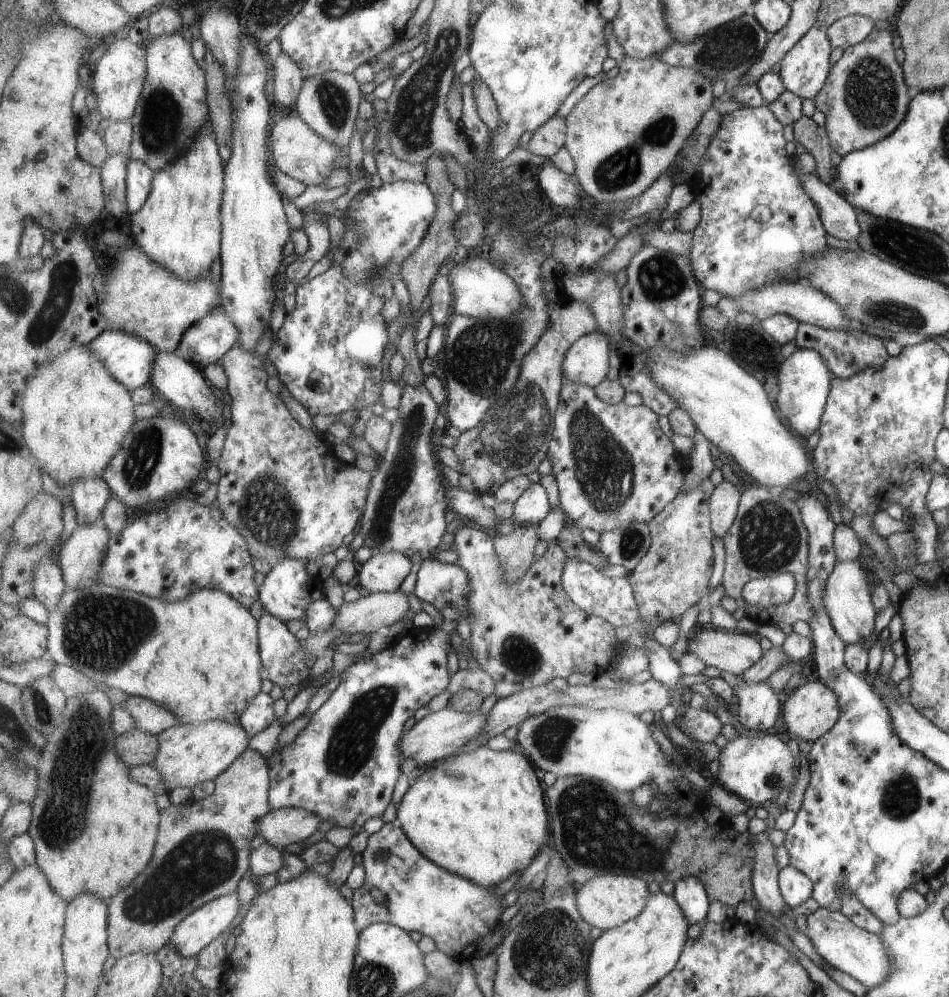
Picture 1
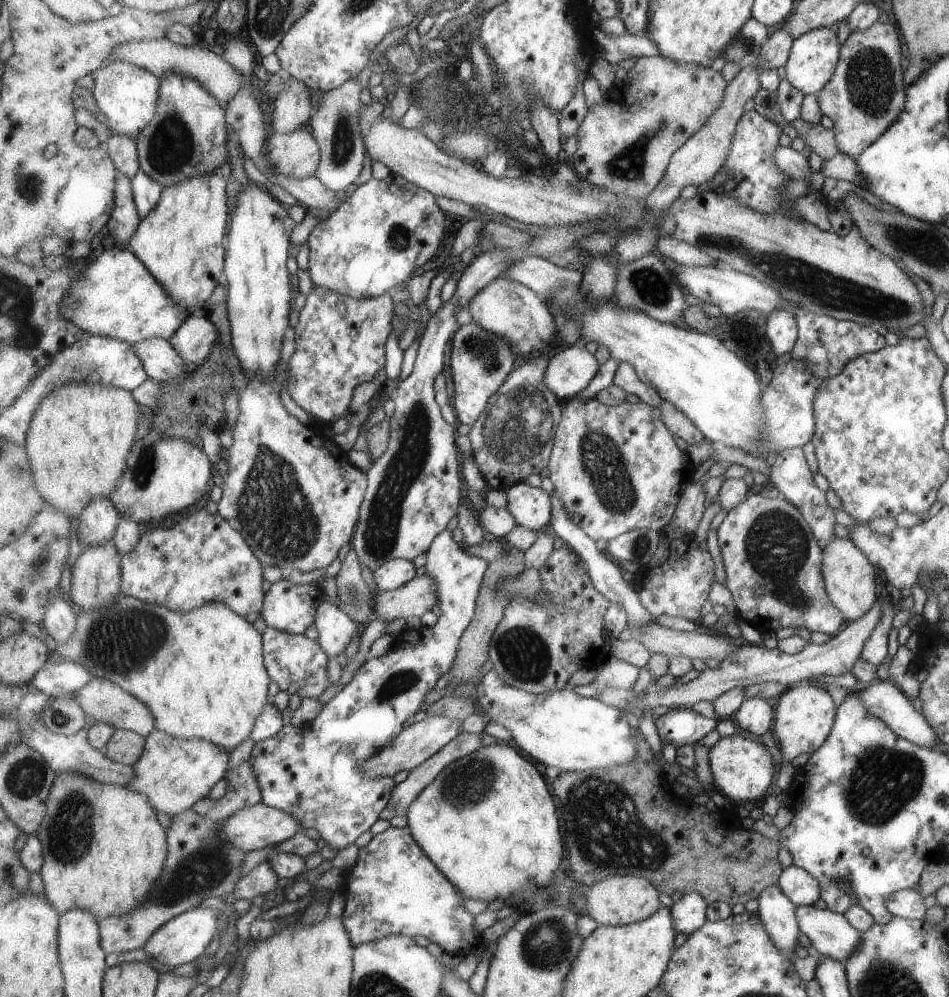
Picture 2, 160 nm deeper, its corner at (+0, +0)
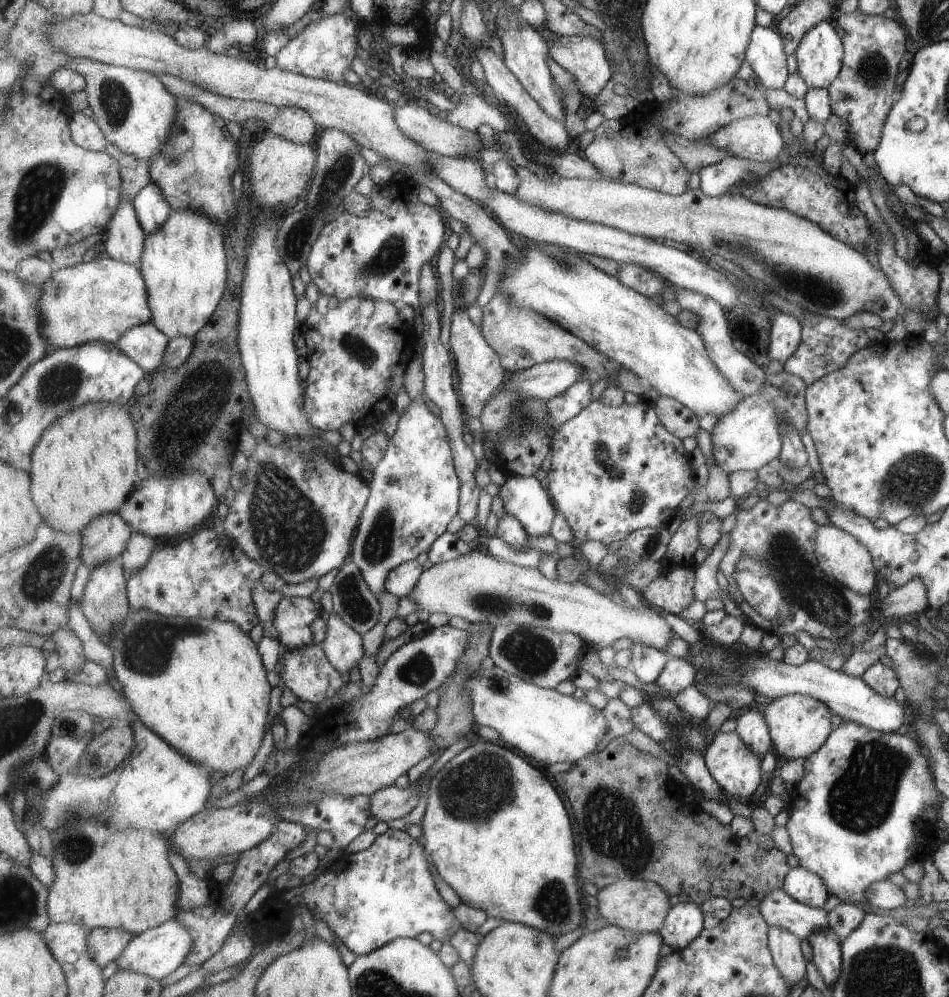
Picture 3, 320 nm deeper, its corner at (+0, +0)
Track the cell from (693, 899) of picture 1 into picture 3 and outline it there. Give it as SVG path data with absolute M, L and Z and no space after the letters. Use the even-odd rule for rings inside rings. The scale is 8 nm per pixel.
M693 900L677 903L671 910L666 922L662 924L660 934L664 943L671 949L685 949L705 929L703 909Z

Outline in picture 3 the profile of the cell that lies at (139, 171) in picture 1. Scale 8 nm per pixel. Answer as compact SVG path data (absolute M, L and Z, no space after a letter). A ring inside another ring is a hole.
M157 183L148 184L133 201L147 237L154 235L171 216L172 206Z

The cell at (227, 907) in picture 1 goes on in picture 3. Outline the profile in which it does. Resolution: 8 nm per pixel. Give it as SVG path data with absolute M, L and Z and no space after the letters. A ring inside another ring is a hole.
M176 918L168 920L165 924L133 938L127 945L124 954L118 958L118 968L119 970L143 973L162 981L183 965L187 954L189 954L193 946L194 938L195 933L182 925Z

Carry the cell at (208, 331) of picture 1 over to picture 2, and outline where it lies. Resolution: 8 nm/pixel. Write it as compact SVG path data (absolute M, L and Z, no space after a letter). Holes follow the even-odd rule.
M198 313L187 319L171 336L170 341L183 357L184 362L194 367L200 365L208 357L208 354L212 352L214 342L219 341L219 338L215 324L205 314Z

